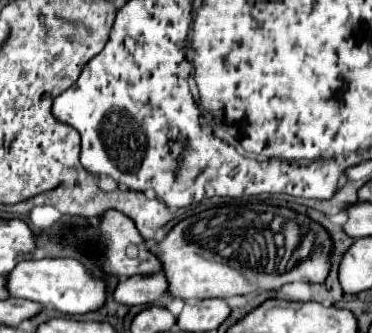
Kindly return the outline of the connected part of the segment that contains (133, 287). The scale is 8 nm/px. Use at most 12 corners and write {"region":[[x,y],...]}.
{"region":[[166,275],[122,279],[114,299],[128,307],[152,305],[168,293]]}

